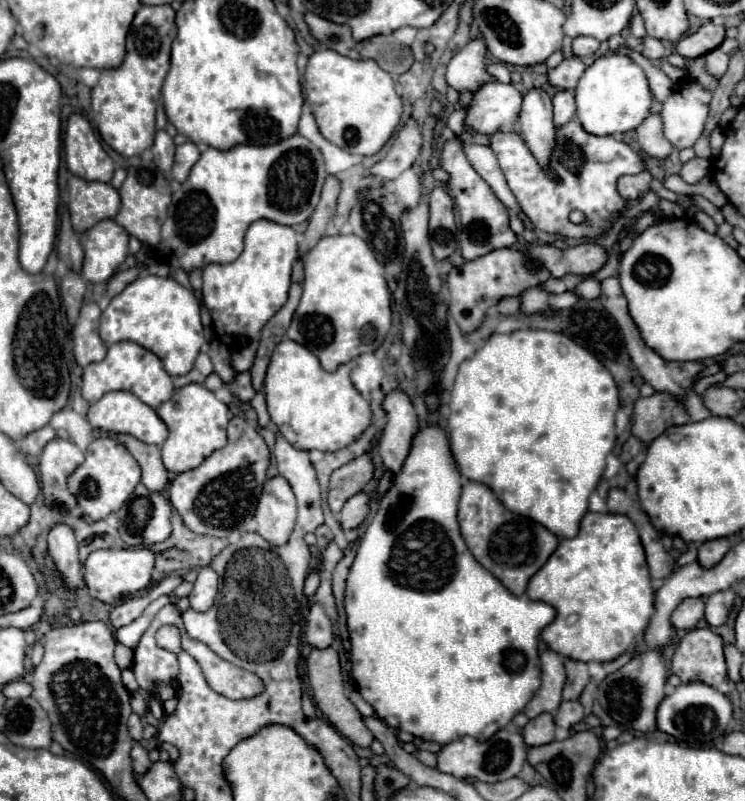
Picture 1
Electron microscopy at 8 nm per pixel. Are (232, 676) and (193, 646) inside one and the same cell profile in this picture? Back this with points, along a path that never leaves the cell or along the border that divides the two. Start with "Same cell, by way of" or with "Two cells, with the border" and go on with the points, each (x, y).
Same cell, by way of (215, 672)

